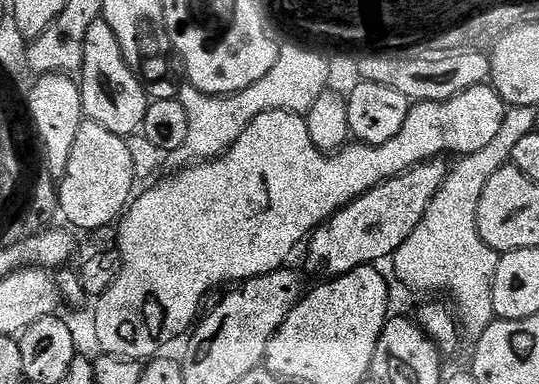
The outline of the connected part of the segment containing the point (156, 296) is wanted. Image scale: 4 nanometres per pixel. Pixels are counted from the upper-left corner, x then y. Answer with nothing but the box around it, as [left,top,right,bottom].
[97,85,509,361]

